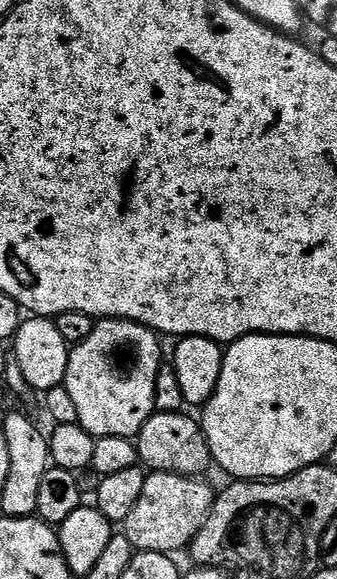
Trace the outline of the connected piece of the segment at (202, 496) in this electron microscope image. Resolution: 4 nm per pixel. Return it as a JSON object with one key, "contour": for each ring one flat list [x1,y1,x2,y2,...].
{"contour":[[150,472,143,483,143,493,139,495,139,501,135,507,131,507,131,515,123,522,123,536,132,543,134,550,142,553,167,553,177,555,184,550,189,542,193,540,207,515,211,511,215,500,215,489,207,482,197,477,180,477,177,473,154,473]]}

